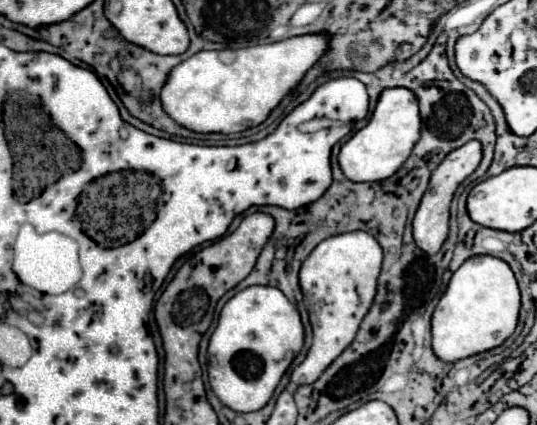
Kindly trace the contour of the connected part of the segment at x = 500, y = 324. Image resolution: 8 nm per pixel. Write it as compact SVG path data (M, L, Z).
M476 255L452 275L432 315L432 349L442 361L458 361L502 345L516 329L520 289L510 265L492 255Z

